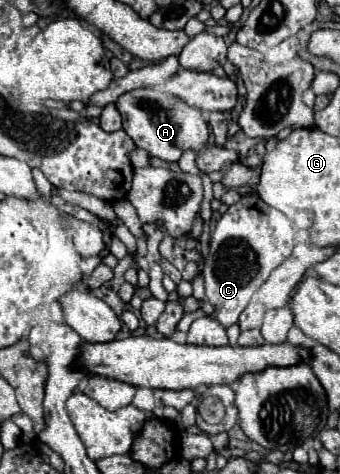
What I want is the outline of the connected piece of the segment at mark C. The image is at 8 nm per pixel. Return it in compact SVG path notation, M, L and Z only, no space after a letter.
M256 192L242 196L242 200L230 206L216 222L210 238L210 256L202 274L206 282L206 300L214 306L214 316L224 328L238 322L240 312L248 306L254 290L292 254L292 248L278 248L290 244L292 238L292 222L282 212L266 206Z

